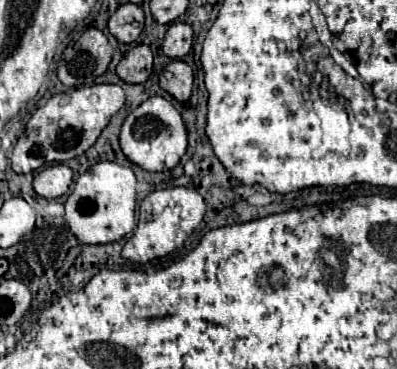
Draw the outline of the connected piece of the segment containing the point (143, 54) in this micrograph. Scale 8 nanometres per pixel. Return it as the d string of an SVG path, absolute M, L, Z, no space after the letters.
M147 45L131 47L117 65L117 75L125 83L145 83L153 69L153 53Z

